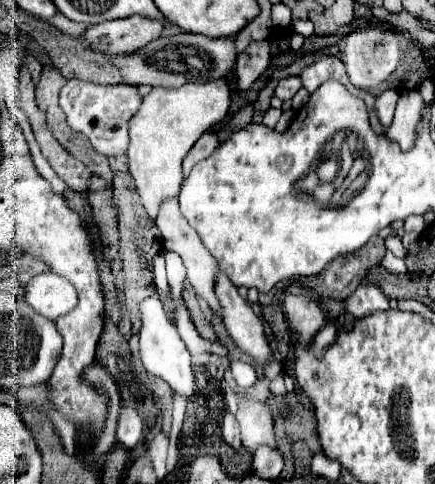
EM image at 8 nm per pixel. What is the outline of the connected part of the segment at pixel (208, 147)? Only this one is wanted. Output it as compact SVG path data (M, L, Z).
M209 130L209 132L205 132L199 140L197 140L197 144L193 146L193 150L187 154L187 158L185 158L185 162L183 162L183 168L185 168L185 176L187 176L187 172L199 162L199 160L203 160L203 158L207 158L215 148L219 146L219 136L213 132L213 130Z

